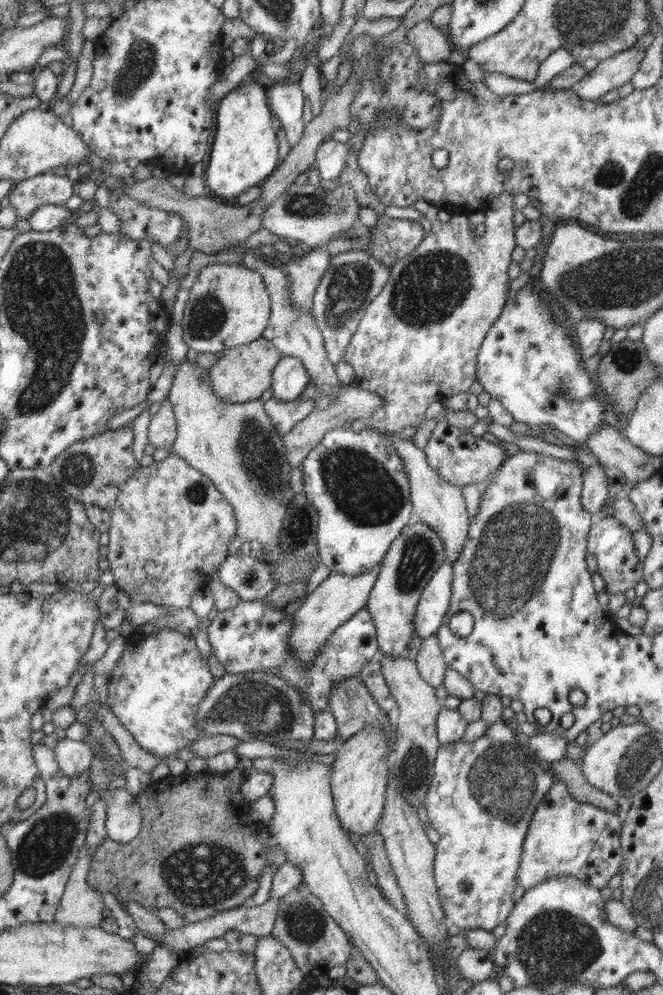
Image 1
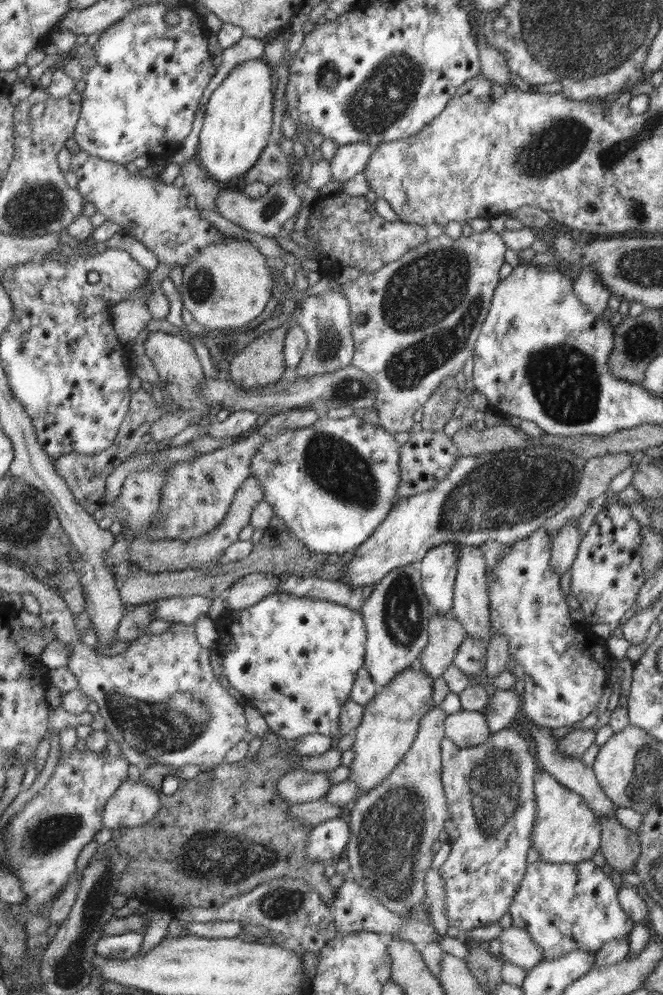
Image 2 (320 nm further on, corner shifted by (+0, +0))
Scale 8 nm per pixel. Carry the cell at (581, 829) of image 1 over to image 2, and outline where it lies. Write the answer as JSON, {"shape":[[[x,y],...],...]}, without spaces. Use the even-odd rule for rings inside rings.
{"shape":[[[537,768],[534,777],[535,816],[531,841],[539,858],[551,863],[592,860],[600,850],[601,824],[583,798],[562,786],[551,774]]]}

